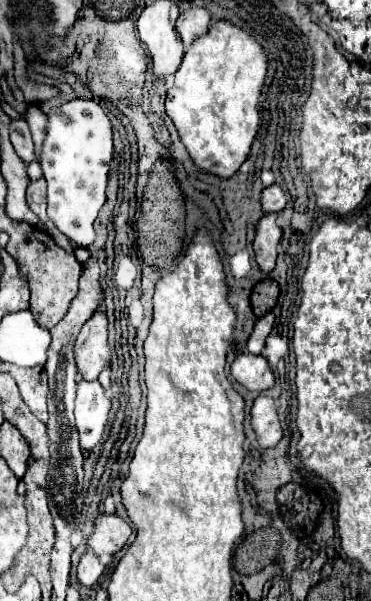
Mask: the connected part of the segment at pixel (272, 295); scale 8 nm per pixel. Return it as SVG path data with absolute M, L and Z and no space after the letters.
M272 279L258 281L250 295L250 303L252 303L256 317L262 317L264 313L268 313L276 305L278 295L280 295L280 287L276 281L272 281Z

